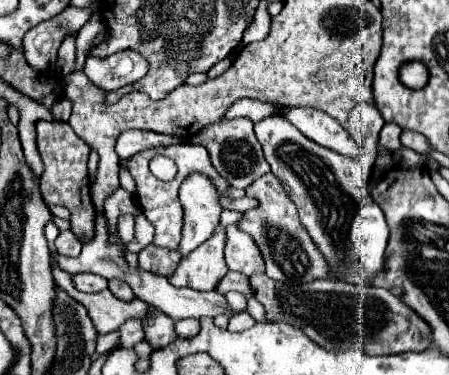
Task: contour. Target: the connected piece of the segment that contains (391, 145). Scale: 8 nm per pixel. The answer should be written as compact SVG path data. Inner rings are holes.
M387 122L383 126L381 134L379 134L379 144L385 146L385 148L389 148L391 152L395 152L395 150L398 150L399 146L401 146L401 133L402 129L397 124L394 122Z

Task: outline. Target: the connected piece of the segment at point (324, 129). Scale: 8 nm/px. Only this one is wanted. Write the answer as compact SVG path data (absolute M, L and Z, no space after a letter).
M285 108L285 110L287 110L285 116L293 122L293 126L297 126L307 138L317 142L319 146L331 148L345 156L361 154L357 142L327 112L321 112L317 108Z

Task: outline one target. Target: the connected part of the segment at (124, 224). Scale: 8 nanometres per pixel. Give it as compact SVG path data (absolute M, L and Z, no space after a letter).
M119 216L119 232L121 232L123 244L131 244L131 240L135 238L135 220L133 220L133 216Z

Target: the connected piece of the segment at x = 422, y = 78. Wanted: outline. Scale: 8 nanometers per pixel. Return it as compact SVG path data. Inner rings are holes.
M409 60L409 62L401 64L399 80L401 80L401 84L405 84L411 90L419 90L419 88L423 88L427 84L429 70L427 70L425 64L421 64L417 60Z

